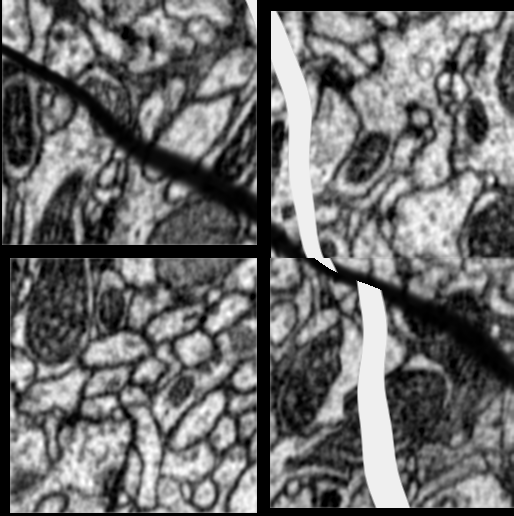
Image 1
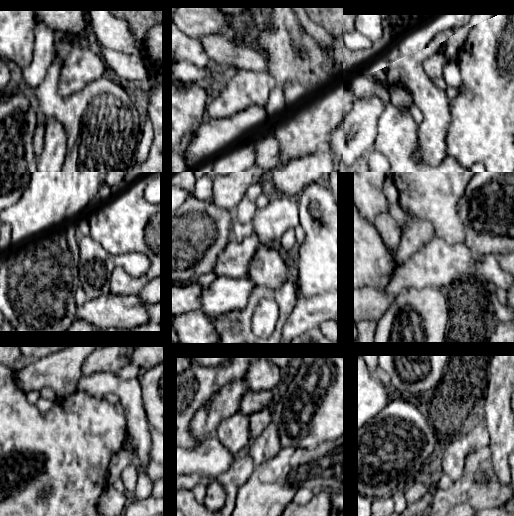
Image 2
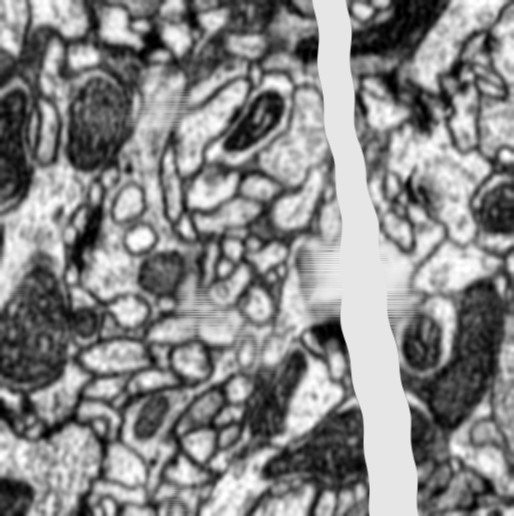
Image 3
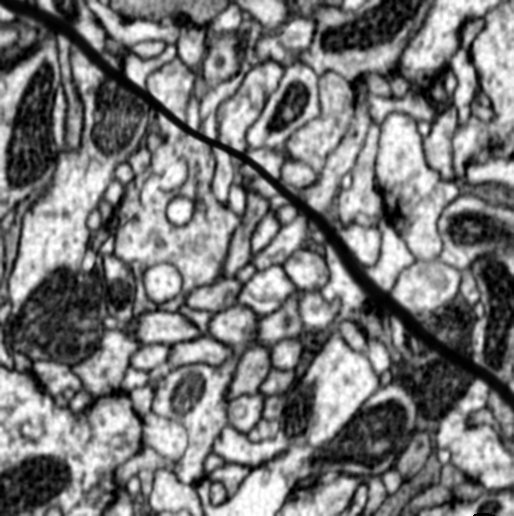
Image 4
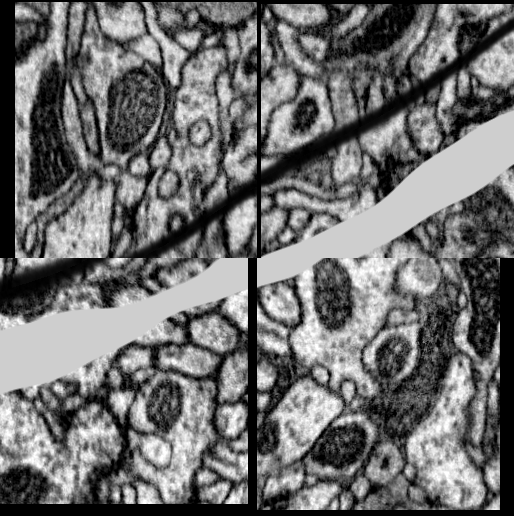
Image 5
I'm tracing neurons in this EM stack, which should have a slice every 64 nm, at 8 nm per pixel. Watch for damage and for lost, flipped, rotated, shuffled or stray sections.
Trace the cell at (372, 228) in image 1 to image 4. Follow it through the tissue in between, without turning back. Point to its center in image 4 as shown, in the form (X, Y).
(362, 198)

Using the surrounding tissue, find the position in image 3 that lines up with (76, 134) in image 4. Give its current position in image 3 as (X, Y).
(53, 151)

